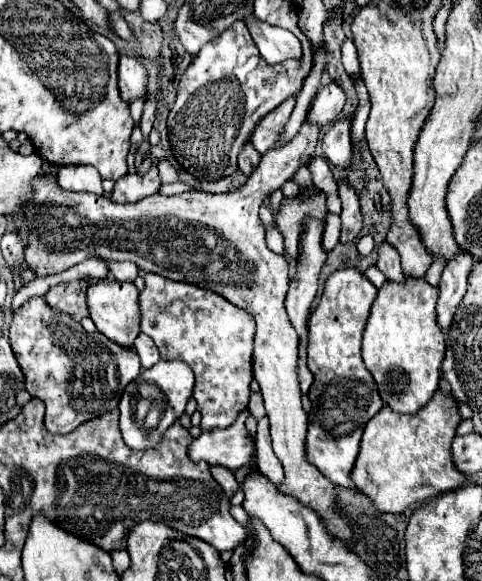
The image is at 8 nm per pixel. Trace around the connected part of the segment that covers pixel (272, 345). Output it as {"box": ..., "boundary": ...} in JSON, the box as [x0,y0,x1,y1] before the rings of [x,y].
{"box":[22,123,356,549],"boundary":[[[304,123],[288,145],[262,155],[252,177],[242,187],[222,195],[190,191],[166,197],[156,193],[136,203],[116,203],[104,195],[60,187],[58,167],[52,167],[48,175],[32,179],[34,195],[22,205],[22,221],[28,225],[24,257],[36,277],[62,273],[88,257],[132,261],[146,273],[158,273],[172,281],[186,281],[216,291],[250,313],[256,321],[252,371],[264,395],[266,415],[270,417],[272,449],[284,467],[284,481],[276,487],[280,493],[298,499],[300,505],[310,507],[326,531],[352,549],[356,537],[350,519],[338,513],[336,487],[306,459],[308,415],[302,409],[296,377],[298,339],[284,307],[290,281],[288,261],[268,249],[264,225],[258,219],[262,201],[280,189],[298,167],[308,165],[318,139],[320,129]]]}

